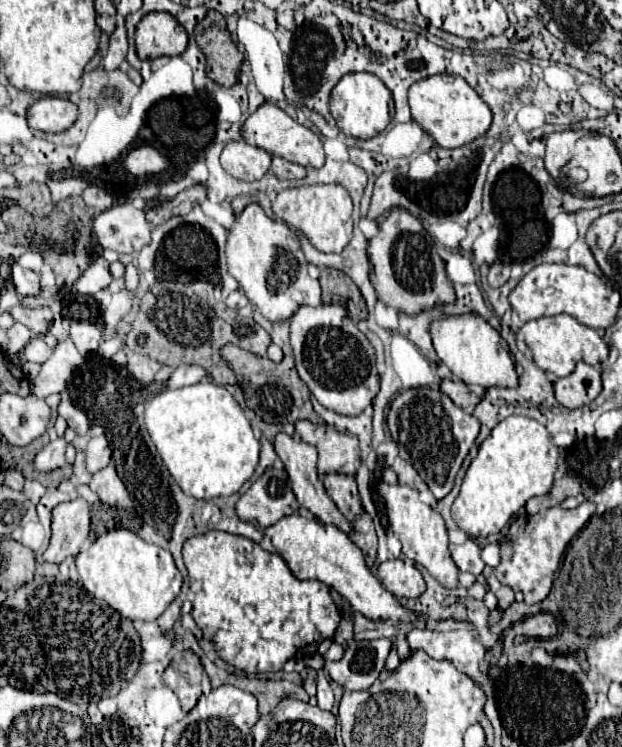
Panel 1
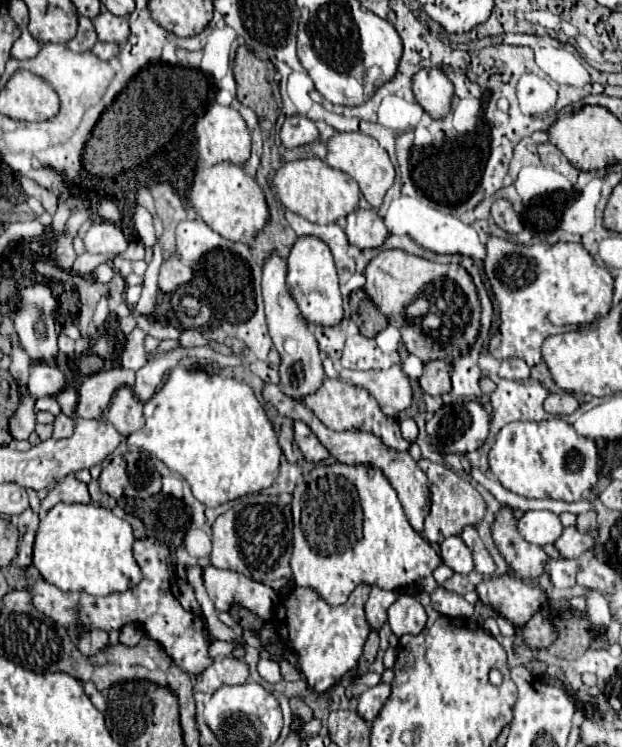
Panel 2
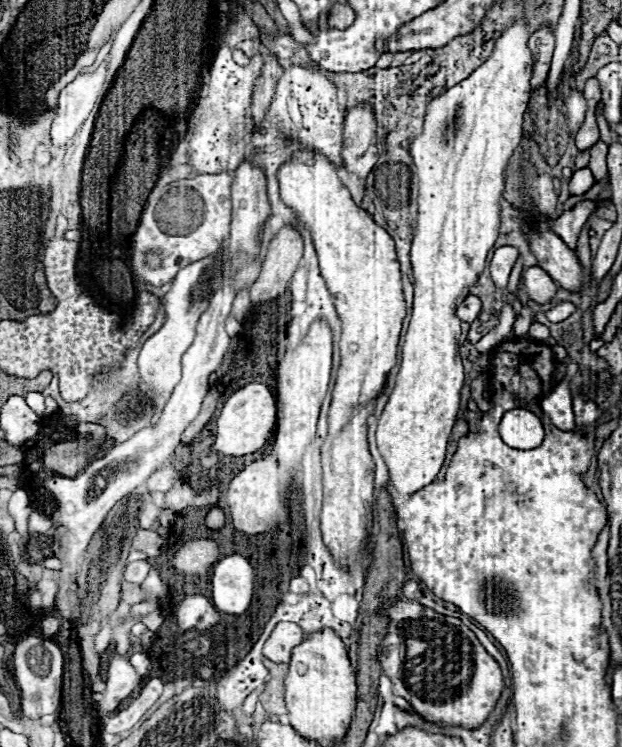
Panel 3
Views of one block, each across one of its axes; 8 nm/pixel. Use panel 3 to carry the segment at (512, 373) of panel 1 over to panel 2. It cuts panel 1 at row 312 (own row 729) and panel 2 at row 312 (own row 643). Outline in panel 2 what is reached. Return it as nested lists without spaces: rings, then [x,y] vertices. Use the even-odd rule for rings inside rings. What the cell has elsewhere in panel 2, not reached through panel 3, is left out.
[[[382,250],[368,262],[364,276],[366,294],[390,320],[390,324],[400,330],[408,352],[416,354],[422,362],[436,358],[454,360],[474,344],[480,330],[480,302],[468,272],[460,264],[438,264],[412,256],[404,250]],[[418,298],[424,298],[430,304],[428,312],[440,318],[440,328],[424,328],[422,318],[406,314],[406,308]]]

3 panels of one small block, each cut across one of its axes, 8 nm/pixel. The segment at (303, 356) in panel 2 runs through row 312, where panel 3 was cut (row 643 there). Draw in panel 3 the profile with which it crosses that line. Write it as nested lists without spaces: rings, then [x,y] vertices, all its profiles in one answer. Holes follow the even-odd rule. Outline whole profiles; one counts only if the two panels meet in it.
[[[280,622],[264,644],[264,656],[276,664],[290,662],[294,646],[304,640],[304,630],[294,622]]]

